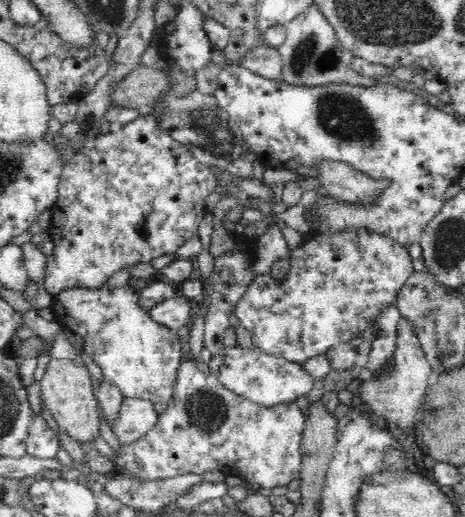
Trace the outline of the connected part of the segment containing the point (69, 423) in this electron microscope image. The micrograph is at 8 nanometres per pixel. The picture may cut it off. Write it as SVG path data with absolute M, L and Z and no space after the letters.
M68 358L50 359L46 373L40 380L41 399L45 402L50 414L58 423L59 429L68 437L76 439L80 444L91 443L100 436L100 409L97 394L88 368L79 360Z

